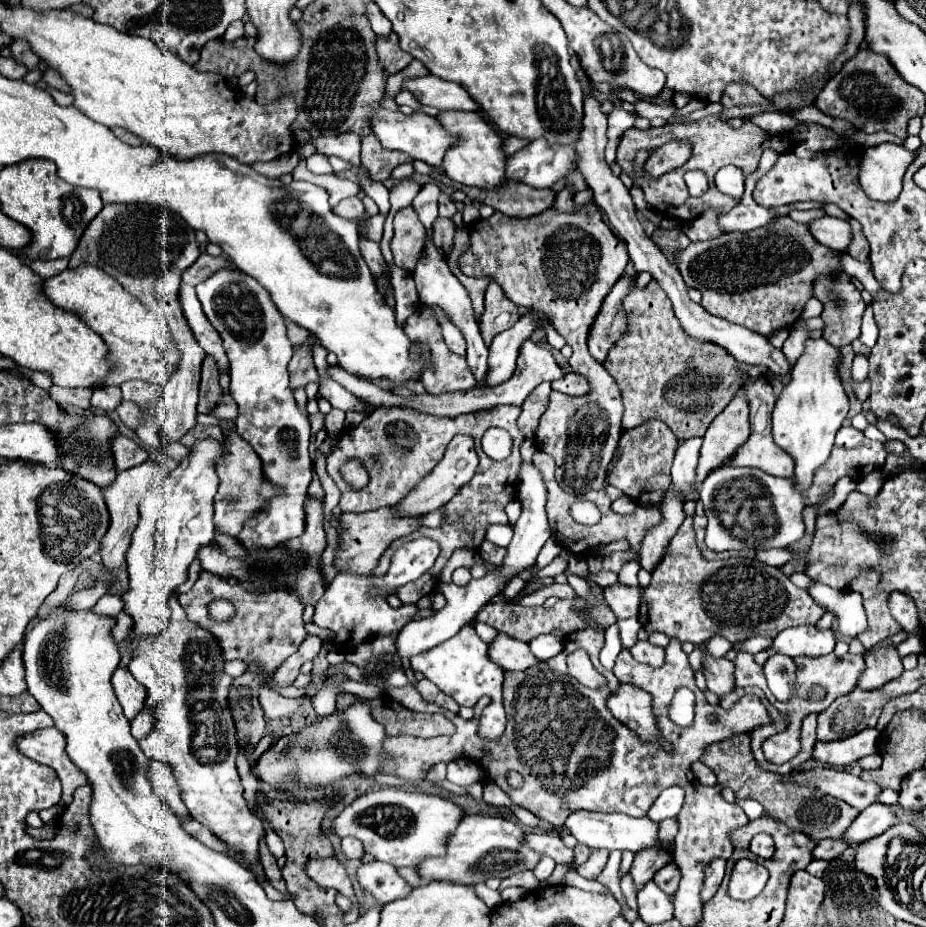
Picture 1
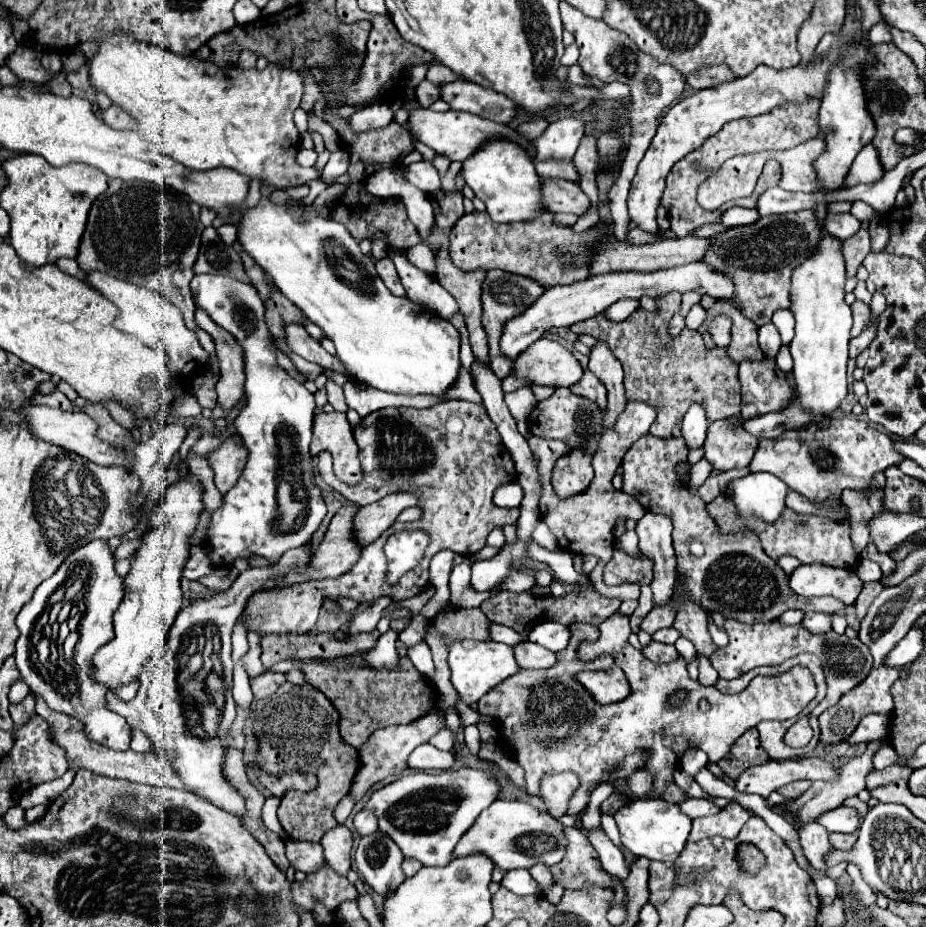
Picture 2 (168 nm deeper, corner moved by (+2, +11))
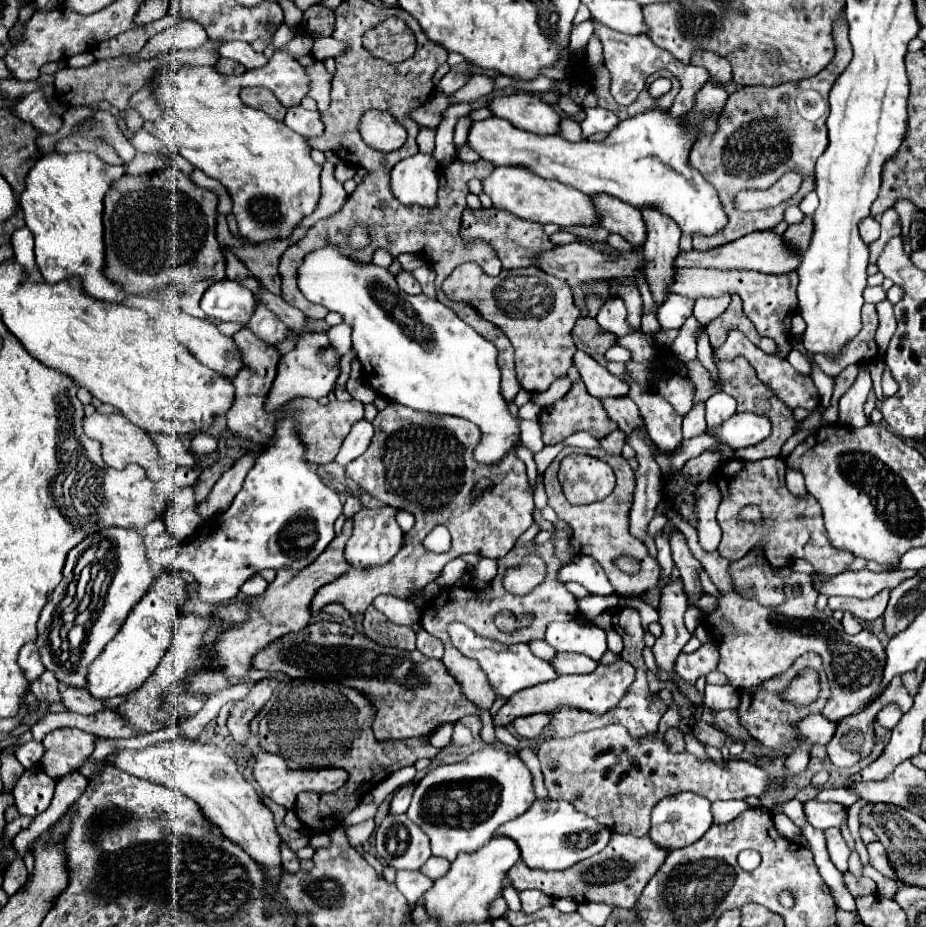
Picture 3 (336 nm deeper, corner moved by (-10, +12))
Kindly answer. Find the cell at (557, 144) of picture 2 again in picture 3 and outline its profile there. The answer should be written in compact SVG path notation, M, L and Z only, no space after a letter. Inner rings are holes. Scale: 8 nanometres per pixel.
M593 107L593 109L585 109L585 119L581 121L581 129L583 129L583 137L591 137L597 131L613 131L619 123L619 117L607 109L601 107Z

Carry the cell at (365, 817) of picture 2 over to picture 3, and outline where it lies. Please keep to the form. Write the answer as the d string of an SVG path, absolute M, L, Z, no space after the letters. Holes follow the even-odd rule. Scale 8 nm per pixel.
M417 781L403 785L403 787L393 795L393 799L391 799L391 813L405 813L405 811L407 811L407 807L409 807L409 803L411 803L411 791L415 791L415 783L417 783Z

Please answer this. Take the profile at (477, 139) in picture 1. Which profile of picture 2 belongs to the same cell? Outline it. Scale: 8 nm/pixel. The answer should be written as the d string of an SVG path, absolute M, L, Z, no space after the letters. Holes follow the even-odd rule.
M503 138L485 140L477 152L461 162L461 174L465 184L475 192L477 198L487 206L489 216L495 222L517 222L539 216L545 208L541 206L541 180L529 158L529 152L521 144Z

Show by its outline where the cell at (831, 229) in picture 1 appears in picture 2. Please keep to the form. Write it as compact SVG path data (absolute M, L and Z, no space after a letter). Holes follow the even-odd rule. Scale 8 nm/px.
M829 214L825 218L823 226L831 236L845 240L845 238L851 238L859 230L861 222L857 218L853 218L851 214Z

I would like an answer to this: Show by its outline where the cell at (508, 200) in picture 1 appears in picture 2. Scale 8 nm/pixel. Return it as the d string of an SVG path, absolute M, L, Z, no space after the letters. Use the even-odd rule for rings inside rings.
M543 180L541 202L551 212L573 212L577 216L589 208L589 198L569 180Z

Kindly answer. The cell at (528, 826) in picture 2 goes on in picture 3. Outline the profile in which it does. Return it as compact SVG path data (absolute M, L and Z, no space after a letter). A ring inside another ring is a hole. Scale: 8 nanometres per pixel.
M537 799L527 813L521 817L503 823L497 829L497 835L507 835L517 841L521 849L521 859L533 869L565 869L583 861L603 847L611 839L611 829L603 827L599 821L575 811L567 801L555 799ZM581 841L581 843L579 843Z

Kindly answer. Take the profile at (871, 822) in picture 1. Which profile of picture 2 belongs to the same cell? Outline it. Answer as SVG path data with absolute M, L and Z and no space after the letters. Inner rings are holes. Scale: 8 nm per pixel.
M839 806L839 808L823 814L817 822L821 826L825 826L829 832L855 832L859 828L861 816L855 808Z

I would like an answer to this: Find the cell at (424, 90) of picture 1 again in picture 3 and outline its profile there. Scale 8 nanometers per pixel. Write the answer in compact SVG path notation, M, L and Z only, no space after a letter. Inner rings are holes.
M513 93L509 97L493 99L489 109L511 121L515 127L537 133L537 135L555 135L559 133L561 115L547 103L541 101L535 93Z

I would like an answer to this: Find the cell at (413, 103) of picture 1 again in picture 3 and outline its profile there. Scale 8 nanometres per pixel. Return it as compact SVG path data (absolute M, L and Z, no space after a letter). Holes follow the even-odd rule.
M473 75L469 79L469 83L465 83L455 95L451 95L451 99L455 99L455 101L475 101L483 95L489 95L493 91L493 87L495 87L495 83L493 83L491 77Z

